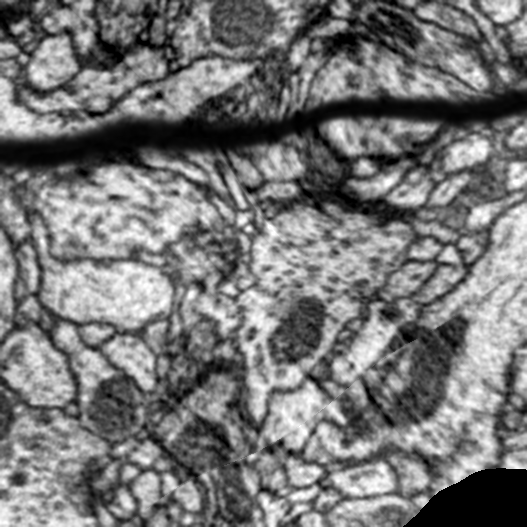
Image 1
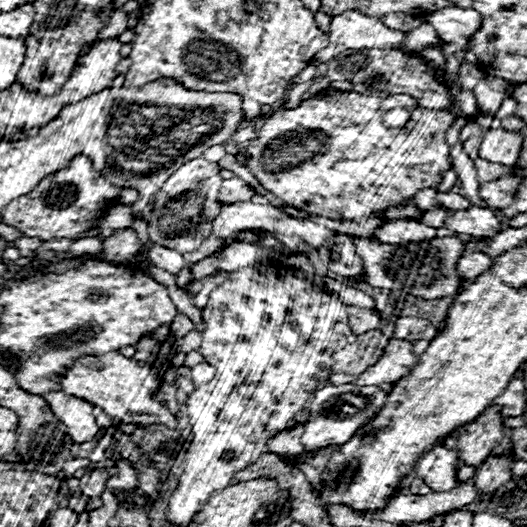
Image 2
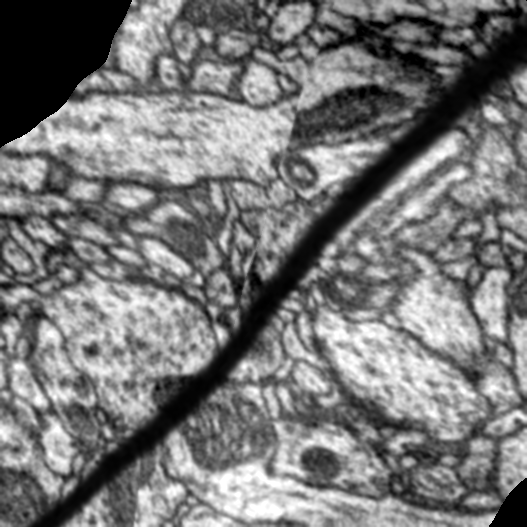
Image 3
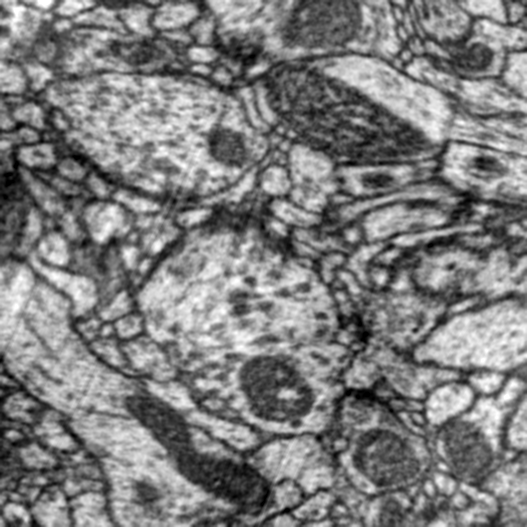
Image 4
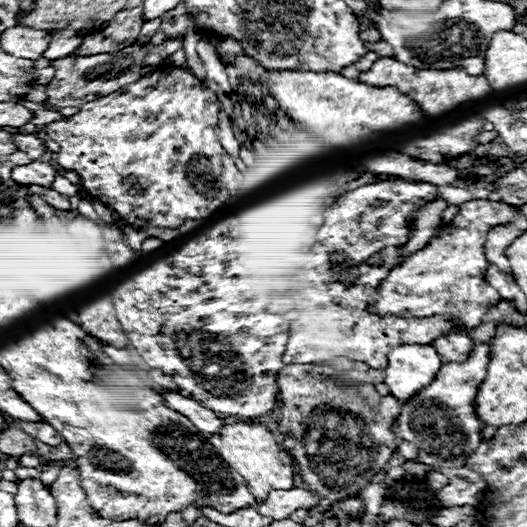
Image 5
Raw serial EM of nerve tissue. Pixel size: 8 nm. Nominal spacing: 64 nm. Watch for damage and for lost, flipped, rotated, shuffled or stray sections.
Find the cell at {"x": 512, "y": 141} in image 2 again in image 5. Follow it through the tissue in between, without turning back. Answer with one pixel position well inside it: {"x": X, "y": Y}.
{"x": 31, "y": 146}

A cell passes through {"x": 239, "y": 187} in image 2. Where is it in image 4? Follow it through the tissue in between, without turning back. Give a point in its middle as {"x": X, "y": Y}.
{"x": 275, "y": 180}

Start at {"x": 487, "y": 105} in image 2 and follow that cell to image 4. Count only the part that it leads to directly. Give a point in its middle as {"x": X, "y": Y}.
{"x": 177, "y": 135}

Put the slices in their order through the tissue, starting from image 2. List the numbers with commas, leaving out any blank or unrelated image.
2, 3, 1, 4, 5

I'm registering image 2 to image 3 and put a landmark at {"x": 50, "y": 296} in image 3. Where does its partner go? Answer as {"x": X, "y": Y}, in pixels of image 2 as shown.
{"x": 454, "y": 133}

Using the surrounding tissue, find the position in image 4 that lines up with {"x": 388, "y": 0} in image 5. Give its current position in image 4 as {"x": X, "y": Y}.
{"x": 423, "y": 9}

